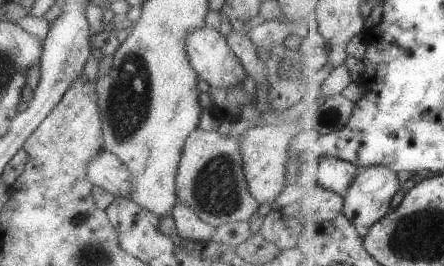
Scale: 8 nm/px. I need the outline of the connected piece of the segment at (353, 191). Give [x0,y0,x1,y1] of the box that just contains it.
[344,165,401,232]

